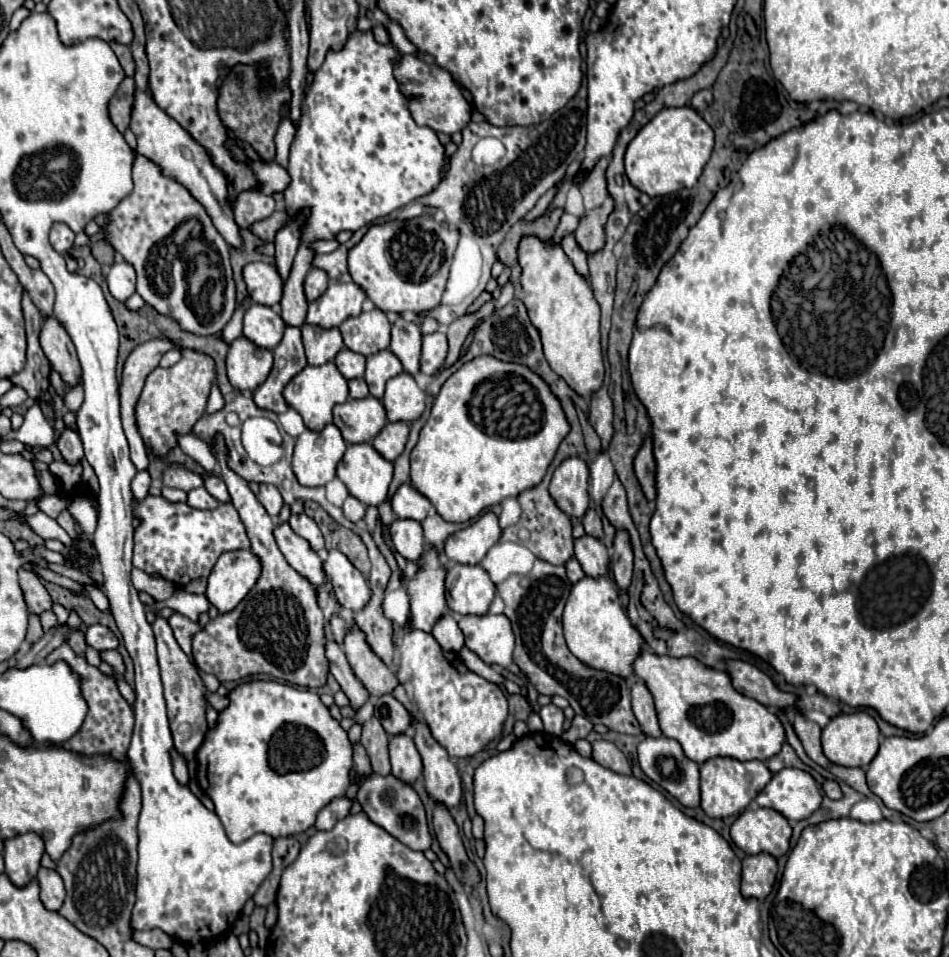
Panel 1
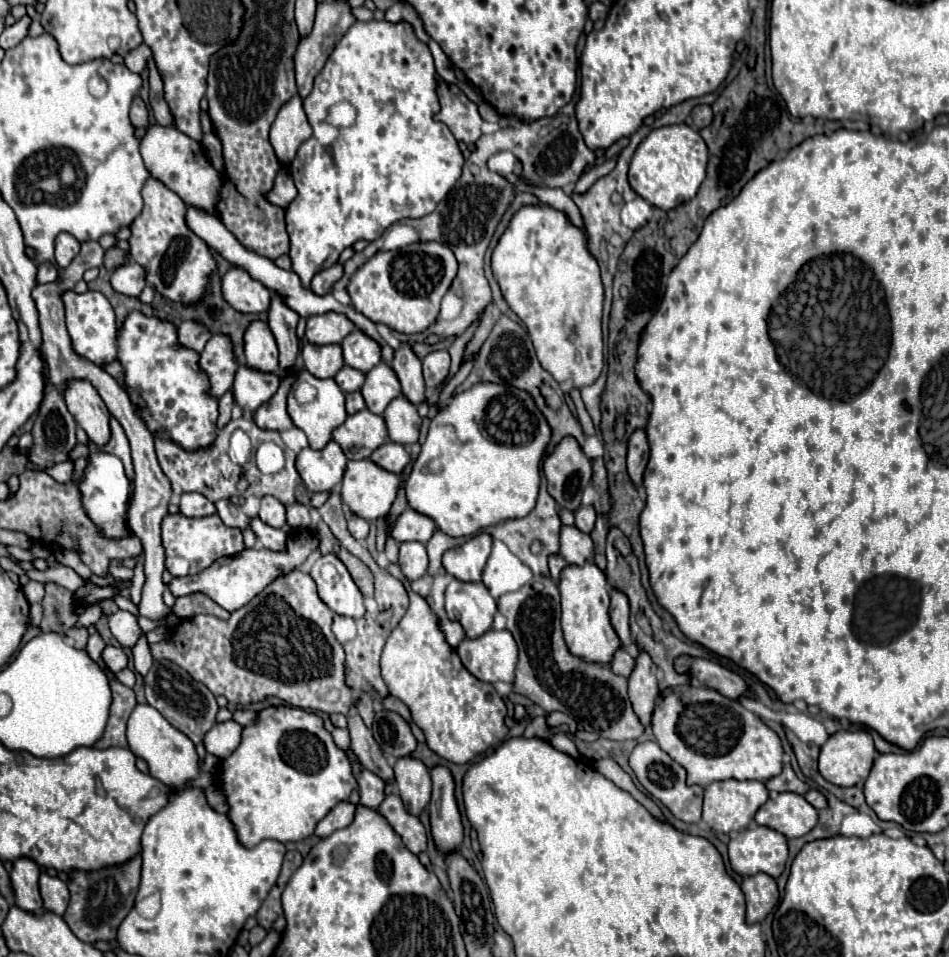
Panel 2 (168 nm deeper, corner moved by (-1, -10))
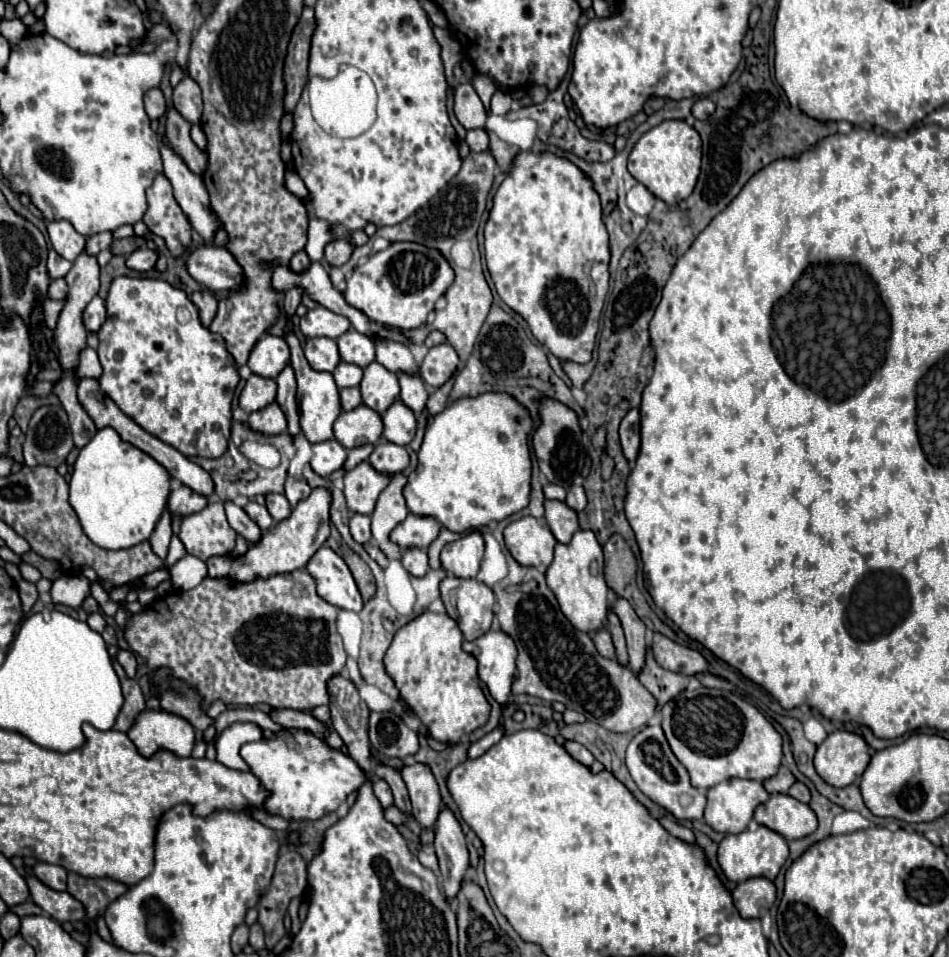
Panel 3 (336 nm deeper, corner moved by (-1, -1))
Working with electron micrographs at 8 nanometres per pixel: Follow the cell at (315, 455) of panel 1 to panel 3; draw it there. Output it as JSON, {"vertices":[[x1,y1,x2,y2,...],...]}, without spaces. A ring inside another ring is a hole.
{"vertices":[[335,438,319,442,319,444,313,444,311,450,313,450,311,468,319,476,325,476,325,478,331,476,335,470,339,470,347,460,347,450]]}

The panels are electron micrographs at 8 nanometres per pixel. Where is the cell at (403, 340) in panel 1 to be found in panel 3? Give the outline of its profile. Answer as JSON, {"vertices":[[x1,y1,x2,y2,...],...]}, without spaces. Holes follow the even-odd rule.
{"vertices":[[399,374,399,384,401,384,401,402,411,408,415,414,425,410,427,404,427,392,423,386,423,380,419,376,407,376,407,374]]}

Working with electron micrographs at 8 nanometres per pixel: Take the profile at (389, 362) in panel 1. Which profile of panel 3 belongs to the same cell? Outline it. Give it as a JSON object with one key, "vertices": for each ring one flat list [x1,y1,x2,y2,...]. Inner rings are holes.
{"vertices":[[371,362,365,368,363,380,359,384,363,404,373,408,375,412,383,414,397,398,399,398,399,380,379,362]]}

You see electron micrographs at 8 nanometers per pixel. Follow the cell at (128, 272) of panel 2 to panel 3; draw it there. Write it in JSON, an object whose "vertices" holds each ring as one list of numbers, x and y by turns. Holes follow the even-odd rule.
{"vertices":[[139,248,133,254,127,256,127,266,137,270,137,272,147,272,157,264,157,250,149,250,149,248]]}

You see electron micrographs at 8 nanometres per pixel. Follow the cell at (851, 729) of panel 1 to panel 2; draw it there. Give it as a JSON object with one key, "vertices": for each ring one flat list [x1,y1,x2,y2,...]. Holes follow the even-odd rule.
{"vertices":[[837,731,821,747,819,771,827,781,839,787,863,785,875,753,873,737,867,731]]}

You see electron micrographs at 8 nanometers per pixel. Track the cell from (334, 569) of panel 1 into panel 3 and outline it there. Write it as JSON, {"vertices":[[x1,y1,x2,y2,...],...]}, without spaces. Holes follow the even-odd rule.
{"vertices":[[321,546,309,560,305,570,313,576,317,584,317,594,323,600,343,610,361,612,363,600,357,584,343,558,337,556,329,546]]}

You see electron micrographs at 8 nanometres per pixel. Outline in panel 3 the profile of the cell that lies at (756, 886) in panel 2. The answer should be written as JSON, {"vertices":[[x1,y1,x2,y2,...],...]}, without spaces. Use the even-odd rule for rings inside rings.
{"vertices":[[751,878,737,884,731,896,743,918,761,918,775,902,775,886,767,878]]}

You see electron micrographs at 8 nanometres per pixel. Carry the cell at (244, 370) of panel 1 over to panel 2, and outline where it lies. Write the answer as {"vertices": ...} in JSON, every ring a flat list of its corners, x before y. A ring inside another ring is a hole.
{"vertices":[[239,365,233,383,233,395,243,411,255,413,279,387,279,375,253,369,249,365]]}

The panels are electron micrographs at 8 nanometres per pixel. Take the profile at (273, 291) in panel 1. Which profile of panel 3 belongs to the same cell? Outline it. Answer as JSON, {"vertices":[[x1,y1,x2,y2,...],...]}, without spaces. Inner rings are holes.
{"vertices":[[203,244,193,250,185,266,191,278,213,292,231,292,243,284,243,272,235,258,225,248,213,244]]}

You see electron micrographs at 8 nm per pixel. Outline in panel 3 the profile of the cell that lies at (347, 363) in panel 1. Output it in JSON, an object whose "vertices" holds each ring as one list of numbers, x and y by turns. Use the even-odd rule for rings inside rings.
{"vertices":[[339,362,339,366,333,370,333,378,335,384,339,388,347,388,347,386,359,386,361,378,363,378,363,370,355,364,349,362]]}

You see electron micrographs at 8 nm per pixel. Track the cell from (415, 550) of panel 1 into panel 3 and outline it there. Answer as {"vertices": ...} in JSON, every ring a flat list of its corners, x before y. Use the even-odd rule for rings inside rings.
{"vertices":[[409,548,407,552,403,552,401,564,405,566,405,570,407,570,411,576,425,576,425,572,429,570,427,552,421,550,421,548]]}

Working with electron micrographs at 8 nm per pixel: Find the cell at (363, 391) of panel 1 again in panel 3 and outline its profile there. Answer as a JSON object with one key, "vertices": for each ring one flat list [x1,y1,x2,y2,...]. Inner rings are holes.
{"vertices":[[341,388,339,396,341,396,341,408,345,412,353,410,353,408,357,408,361,404,361,392,359,392,359,388]]}

